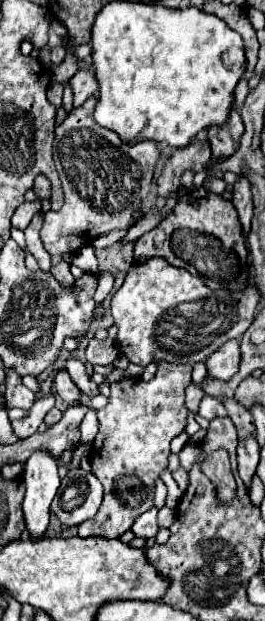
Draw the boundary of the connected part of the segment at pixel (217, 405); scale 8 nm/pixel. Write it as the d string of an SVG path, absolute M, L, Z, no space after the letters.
M204 395L198 413L200 413L204 419L214 419L214 417L218 417L218 415L226 415L226 409L224 409L224 405L222 405L216 397Z

